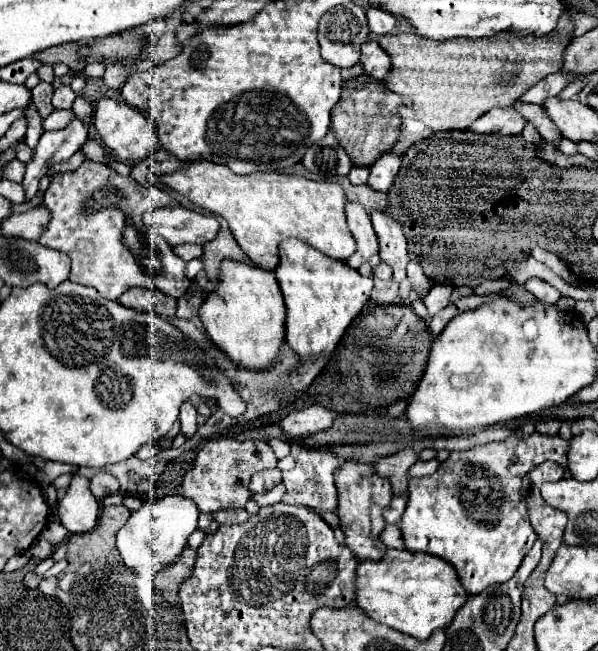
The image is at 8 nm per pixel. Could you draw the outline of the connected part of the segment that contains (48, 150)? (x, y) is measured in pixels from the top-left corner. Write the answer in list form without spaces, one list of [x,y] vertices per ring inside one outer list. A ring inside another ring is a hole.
[[[74,119],[66,129],[62,131],[48,131],[40,137],[38,147],[34,149],[34,159],[26,165],[26,175],[22,181],[26,201],[32,201],[38,191],[38,181],[46,175],[48,167],[52,163],[68,161],[80,145],[88,139],[88,127],[82,125],[78,119]]]

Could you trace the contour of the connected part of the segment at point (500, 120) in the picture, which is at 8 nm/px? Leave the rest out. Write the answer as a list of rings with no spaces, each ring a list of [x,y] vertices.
[[[496,107],[488,111],[488,115],[476,119],[470,129],[474,133],[484,133],[484,135],[518,135],[522,133],[524,125],[526,119],[514,107],[506,107],[506,109]]]

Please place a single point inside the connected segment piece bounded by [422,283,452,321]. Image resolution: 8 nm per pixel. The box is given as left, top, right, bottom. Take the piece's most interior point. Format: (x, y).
(438, 298)

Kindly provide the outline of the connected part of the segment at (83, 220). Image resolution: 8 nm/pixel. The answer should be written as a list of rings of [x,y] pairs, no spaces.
[[[84,159],[78,169],[52,177],[50,187],[44,195],[44,205],[50,211],[50,223],[40,237],[40,245],[62,251],[72,259],[70,281],[94,287],[104,299],[118,299],[124,291],[132,287],[156,289],[164,295],[172,295],[174,299],[180,299],[186,293],[190,285],[190,279],[184,275],[186,263],[172,251],[172,247],[168,247],[168,243],[164,243],[164,239],[146,231],[142,221],[142,217],[156,207],[178,205],[164,191],[148,189],[136,183],[132,177],[122,177],[102,163]]]

